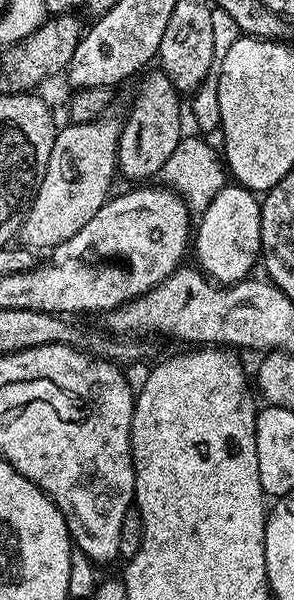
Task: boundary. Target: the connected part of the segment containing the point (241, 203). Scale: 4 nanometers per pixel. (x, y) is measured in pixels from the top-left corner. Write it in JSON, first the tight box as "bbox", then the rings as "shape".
{"bbox":[196,184,261,284],"shape":[[[226,184],[216,198],[201,213],[196,236],[196,254],[199,267],[222,284],[241,283],[251,270],[256,256],[261,253],[261,203],[257,195],[239,184]]]}

